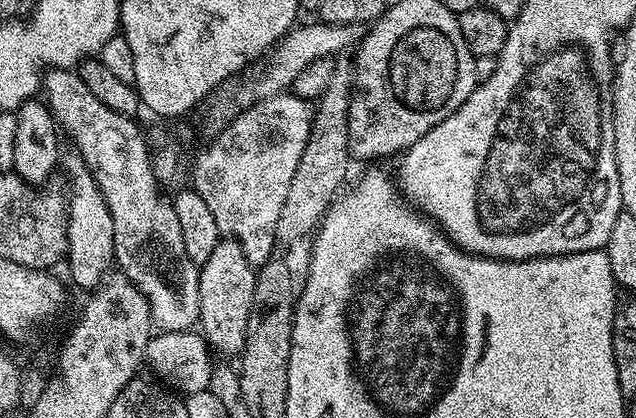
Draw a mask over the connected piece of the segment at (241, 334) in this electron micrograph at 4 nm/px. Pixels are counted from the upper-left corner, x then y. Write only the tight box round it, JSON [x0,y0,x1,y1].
[199,237,257,356]

